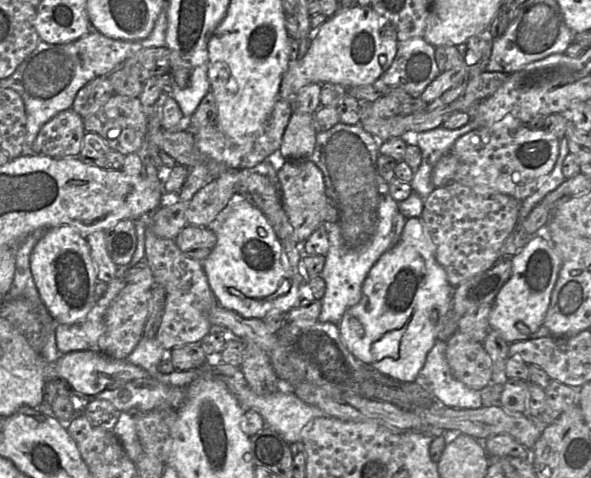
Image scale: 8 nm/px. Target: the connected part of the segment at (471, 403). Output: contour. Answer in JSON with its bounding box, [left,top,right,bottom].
[415,341,482,409]

